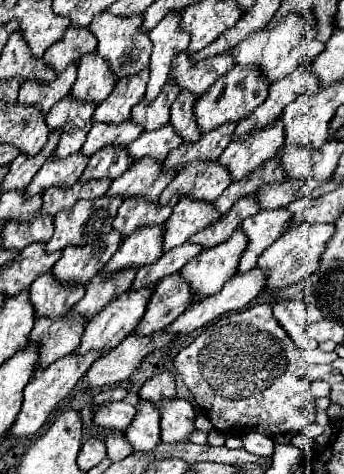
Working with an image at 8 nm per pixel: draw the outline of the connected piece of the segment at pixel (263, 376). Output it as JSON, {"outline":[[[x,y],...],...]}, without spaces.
{"outline":[[[253,305],[229,313],[209,325],[175,357],[175,371],[179,371],[185,385],[193,393],[195,403],[203,409],[219,433],[243,437],[255,431],[267,437],[279,437],[285,433],[299,433],[315,421],[315,395],[311,391],[311,383],[321,379],[327,373],[327,367],[317,367],[303,361],[295,343],[275,321],[271,305]]]}

